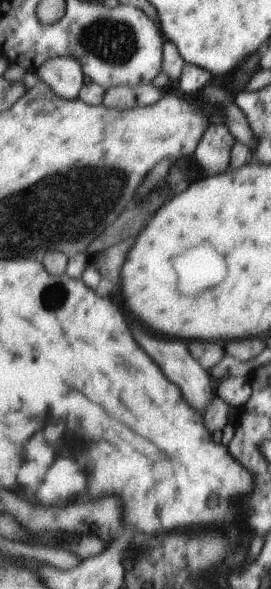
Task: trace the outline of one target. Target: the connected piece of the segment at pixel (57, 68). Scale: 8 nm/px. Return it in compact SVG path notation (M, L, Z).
M74 56L54 57L46 61L38 71L37 78L47 81L58 95L78 100L86 87L83 63Z

